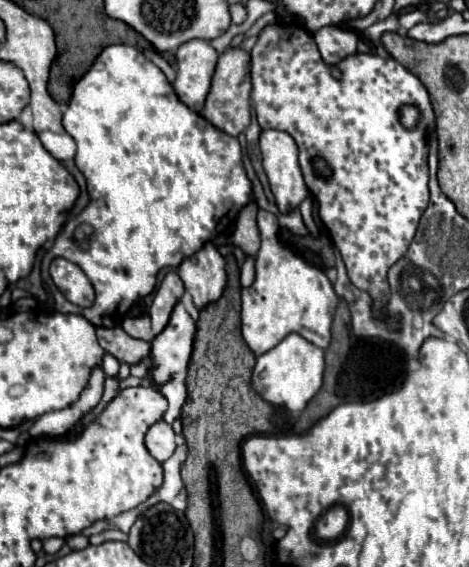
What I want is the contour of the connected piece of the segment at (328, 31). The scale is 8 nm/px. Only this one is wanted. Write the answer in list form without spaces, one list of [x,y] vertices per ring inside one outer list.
[[[327,25],[313,33],[319,53],[327,65],[335,65],[339,59],[355,53],[357,49],[357,33],[351,29],[343,29],[339,25]]]

